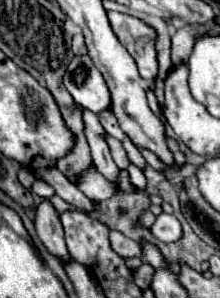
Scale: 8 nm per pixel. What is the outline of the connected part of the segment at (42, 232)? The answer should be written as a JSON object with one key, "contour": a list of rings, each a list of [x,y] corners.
{"contour":[[[43,200],[35,208],[35,230],[51,254],[55,254],[59,260],[69,258],[69,252],[63,240],[63,226],[59,220],[59,212],[49,200]]]}

